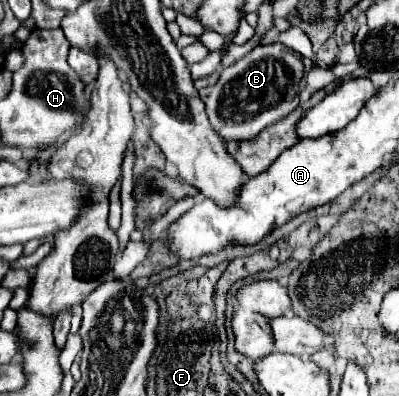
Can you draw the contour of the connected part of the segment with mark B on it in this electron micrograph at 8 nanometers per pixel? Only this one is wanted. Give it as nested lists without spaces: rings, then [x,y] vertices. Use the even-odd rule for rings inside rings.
[[[268,44],[268,46],[254,46],[246,56],[232,62],[230,66],[220,70],[220,78],[214,86],[208,86],[206,90],[200,90],[200,98],[206,104],[208,120],[222,136],[222,140],[252,140],[268,128],[270,124],[282,120],[300,104],[300,80],[304,76],[304,64],[302,58],[294,54],[284,54],[282,58],[276,58],[276,50],[290,50],[284,44]],[[294,86],[294,94],[288,92],[288,88]]]

